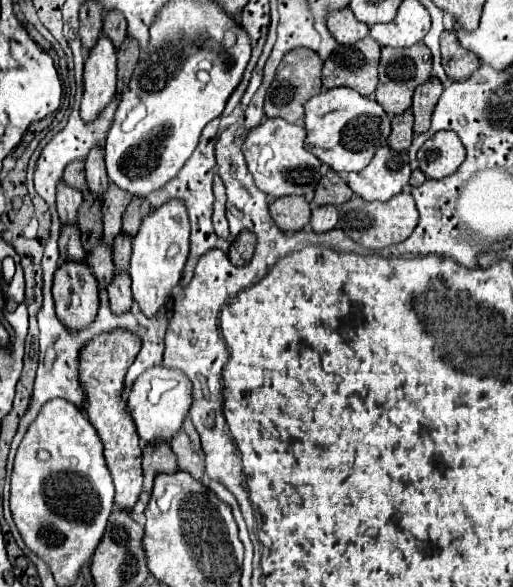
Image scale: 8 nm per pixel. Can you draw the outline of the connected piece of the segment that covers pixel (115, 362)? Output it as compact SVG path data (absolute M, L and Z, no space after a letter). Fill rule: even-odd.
M109 332L109 336L97 336L97 340L91 340L81 350L81 382L85 382L87 386L85 412L105 446L105 460L115 484L115 502L121 510L127 512L133 510L139 494L143 492L141 448L133 420L125 416L125 402L121 398L123 378L127 368L133 364L133 356L137 356L137 348L141 348L137 336L129 336L129 332Z

